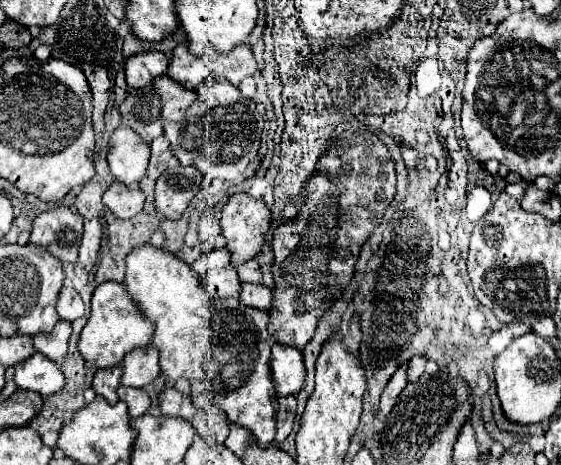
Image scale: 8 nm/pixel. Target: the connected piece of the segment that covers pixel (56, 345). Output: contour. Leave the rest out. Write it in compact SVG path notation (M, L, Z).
M59 320L49 334L37 334L33 336L35 350L45 354L49 360L61 364L63 358L67 356L67 342L71 336L71 324L65 320Z

